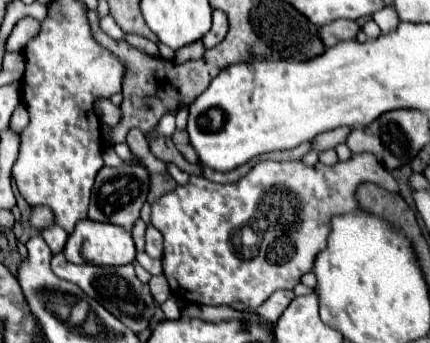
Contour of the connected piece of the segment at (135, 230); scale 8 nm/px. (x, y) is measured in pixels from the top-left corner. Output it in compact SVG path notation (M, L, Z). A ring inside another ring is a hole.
M142 219L136 221L136 225L132 227L132 237L134 237L134 243L136 243L136 249L138 251L144 251L144 237L146 237L146 223Z

